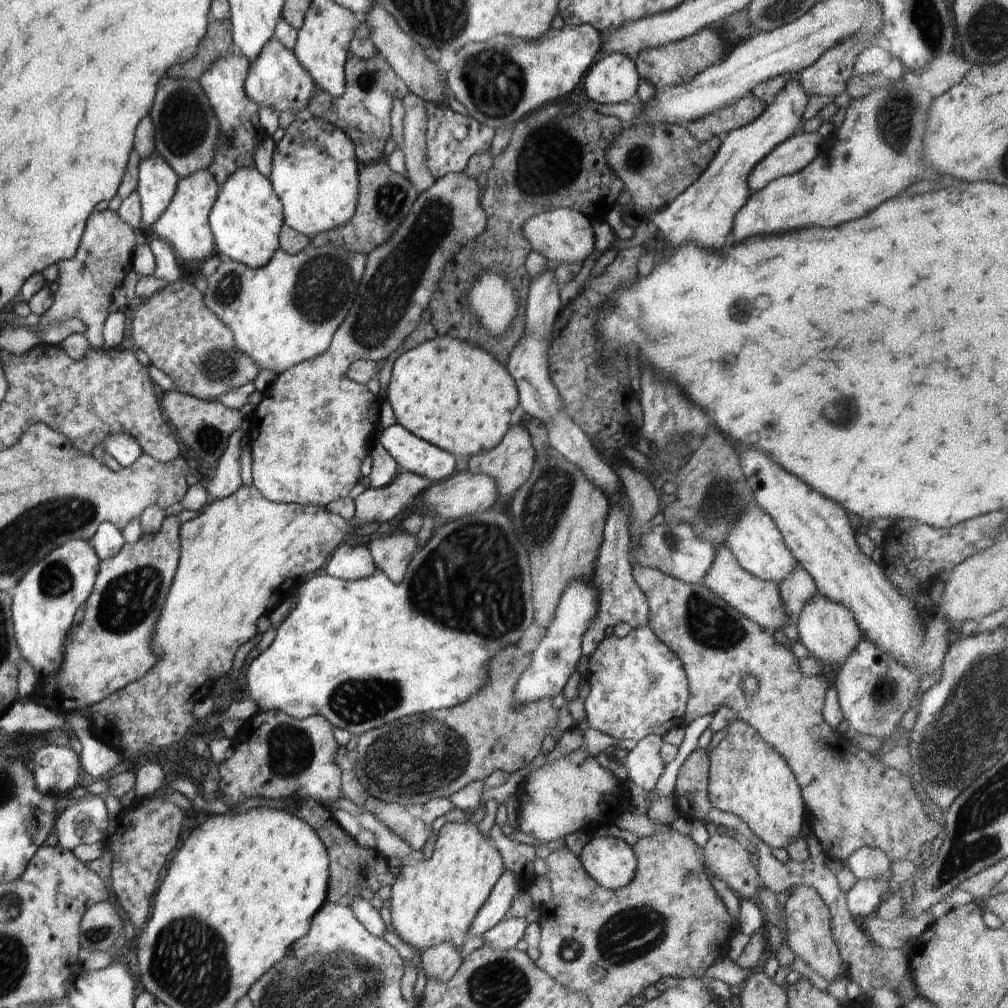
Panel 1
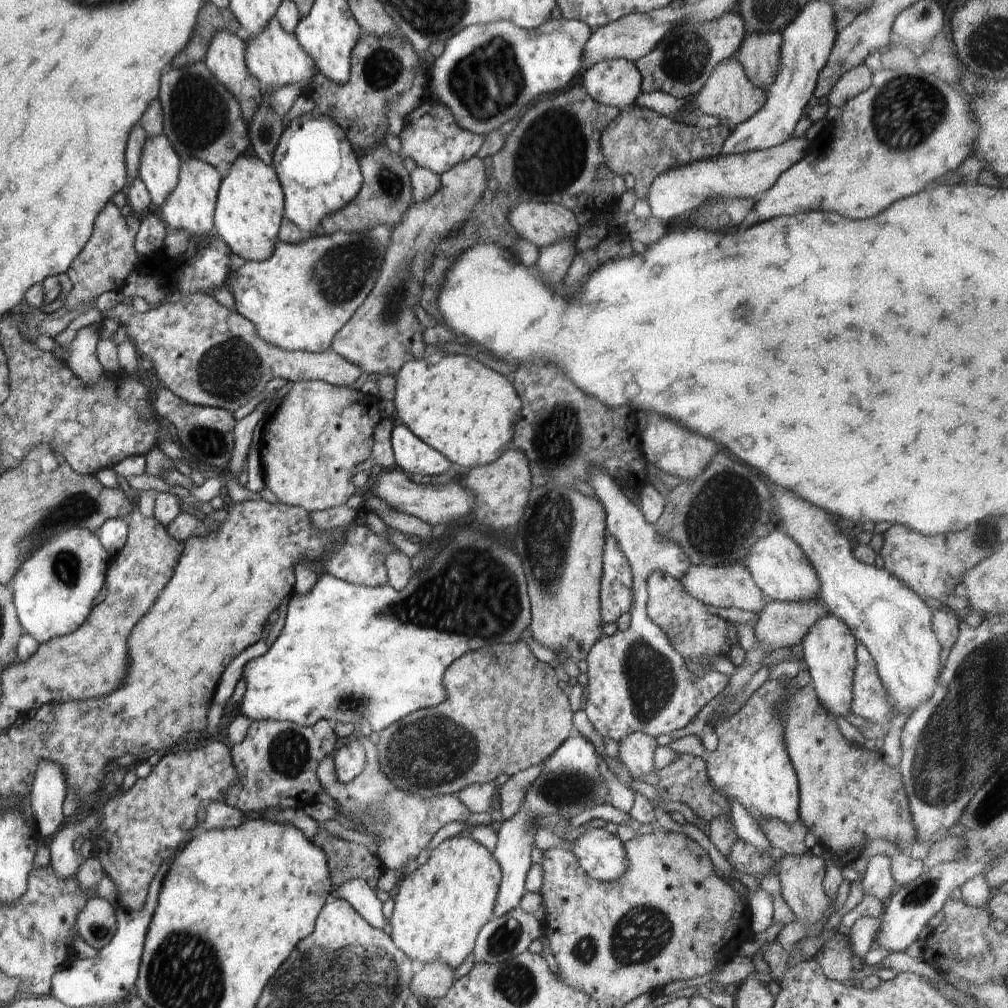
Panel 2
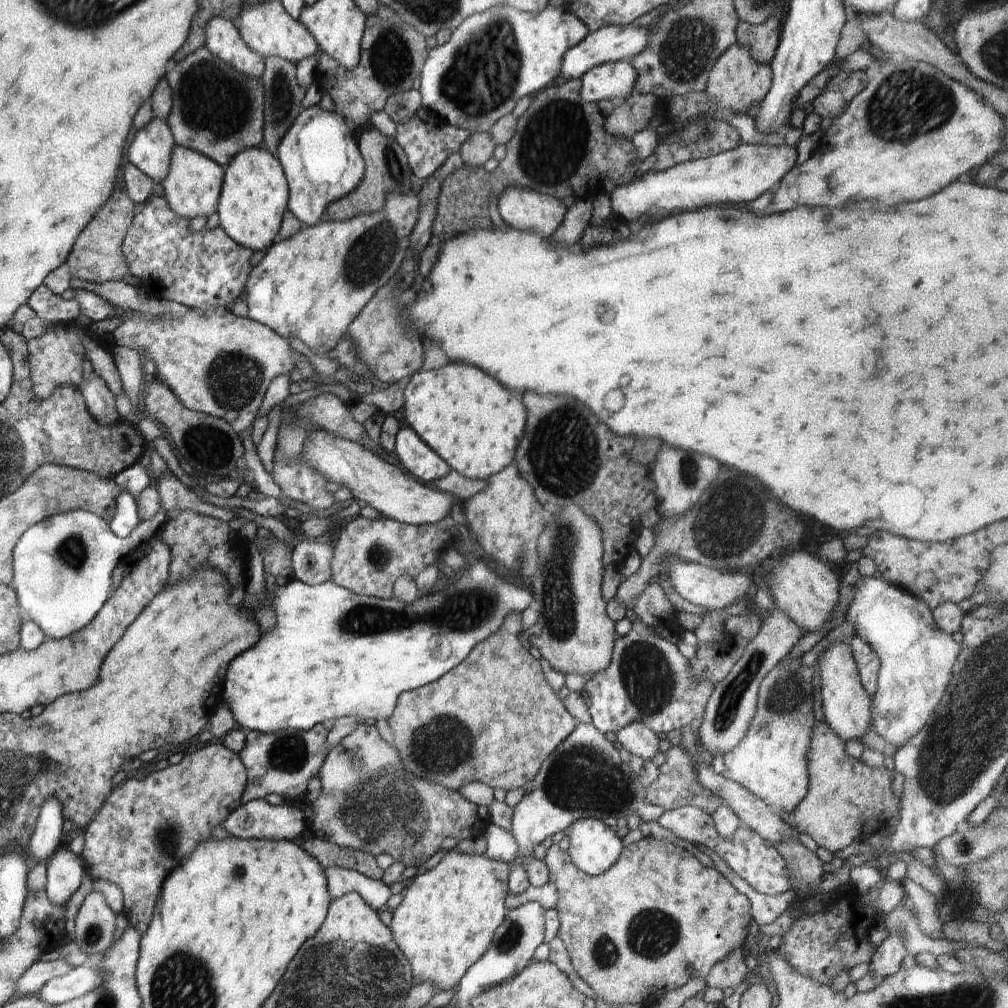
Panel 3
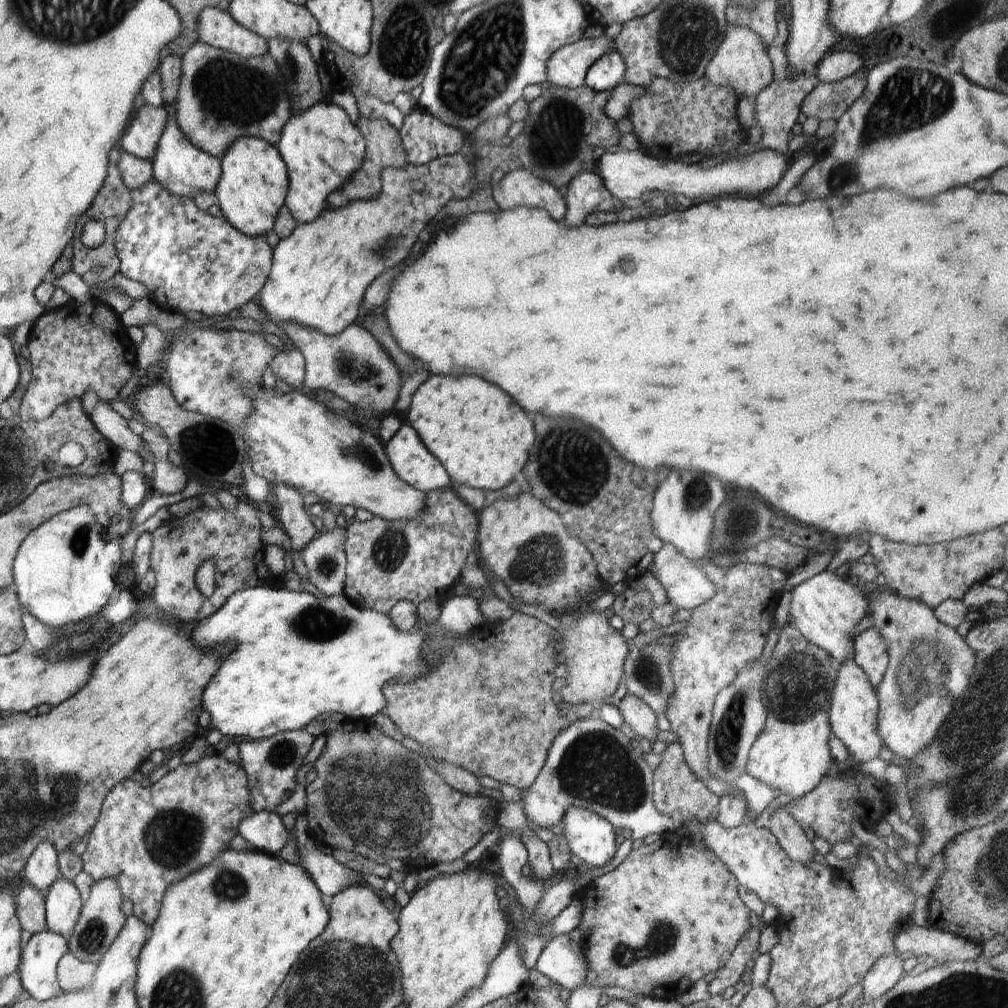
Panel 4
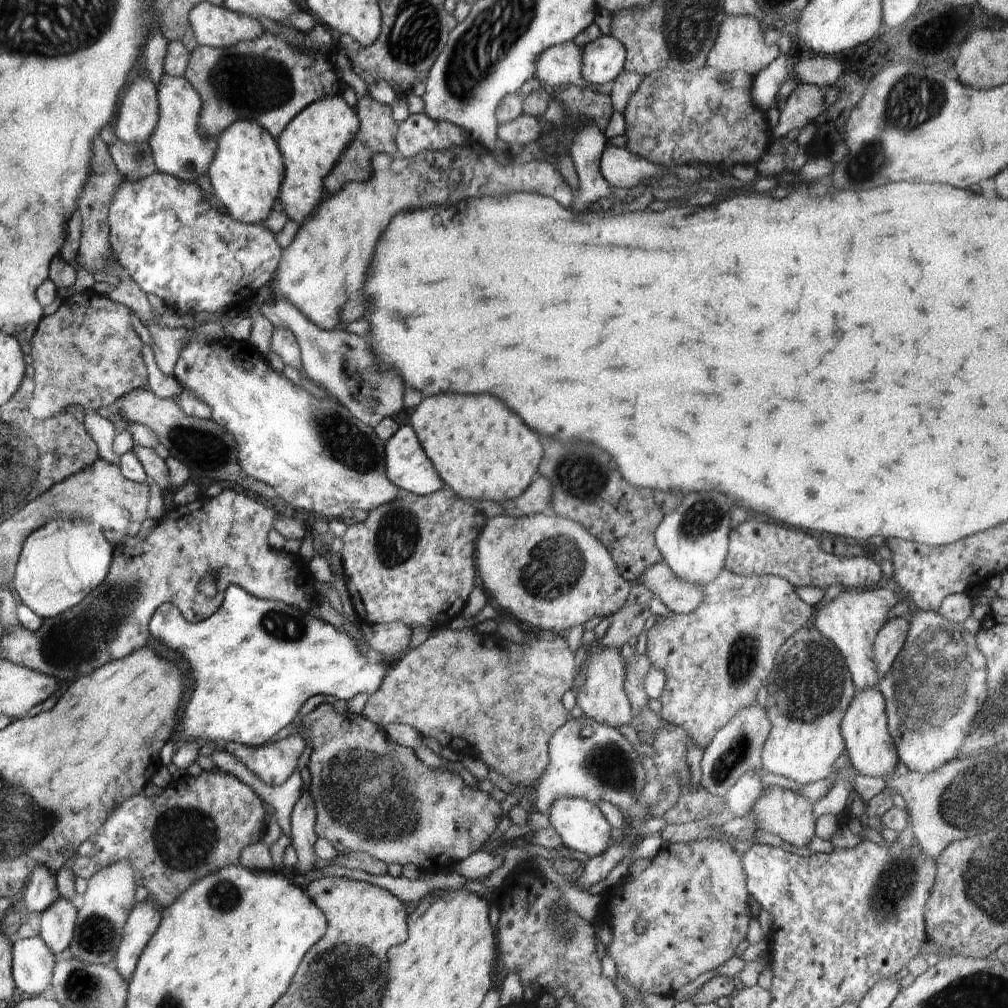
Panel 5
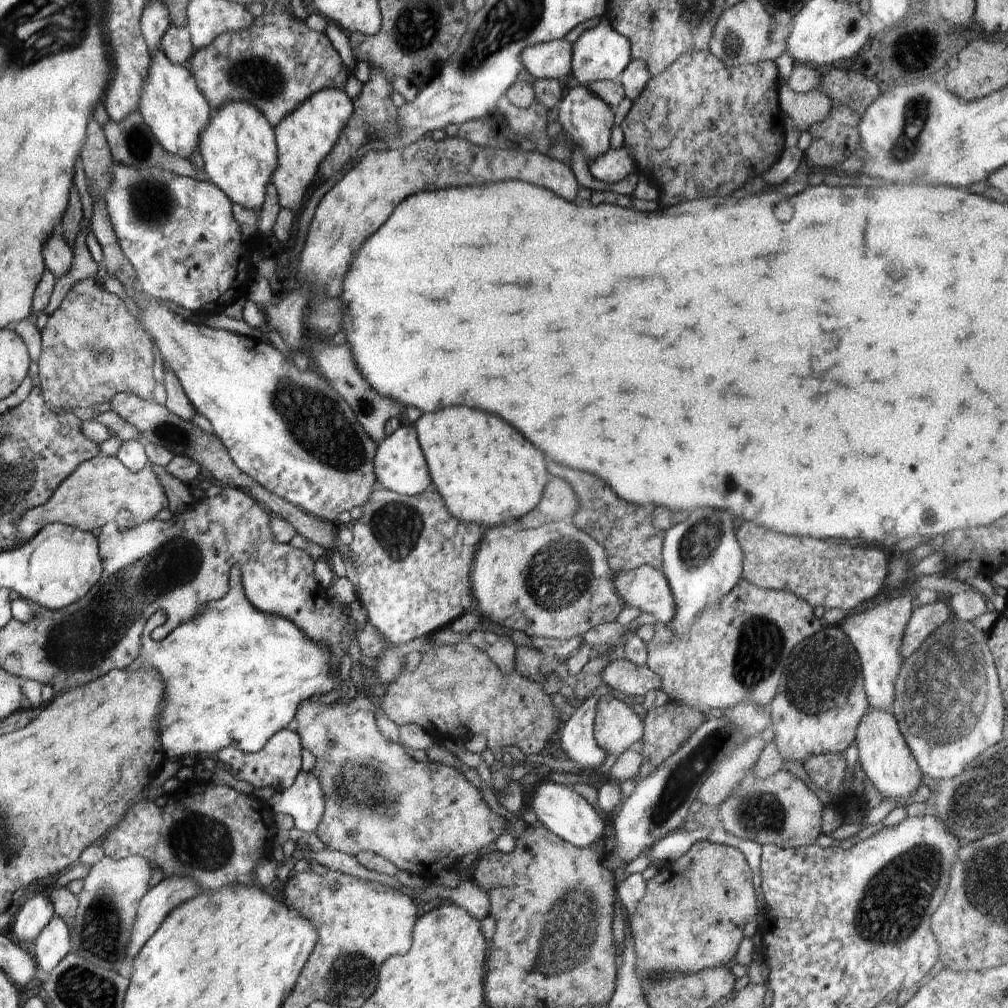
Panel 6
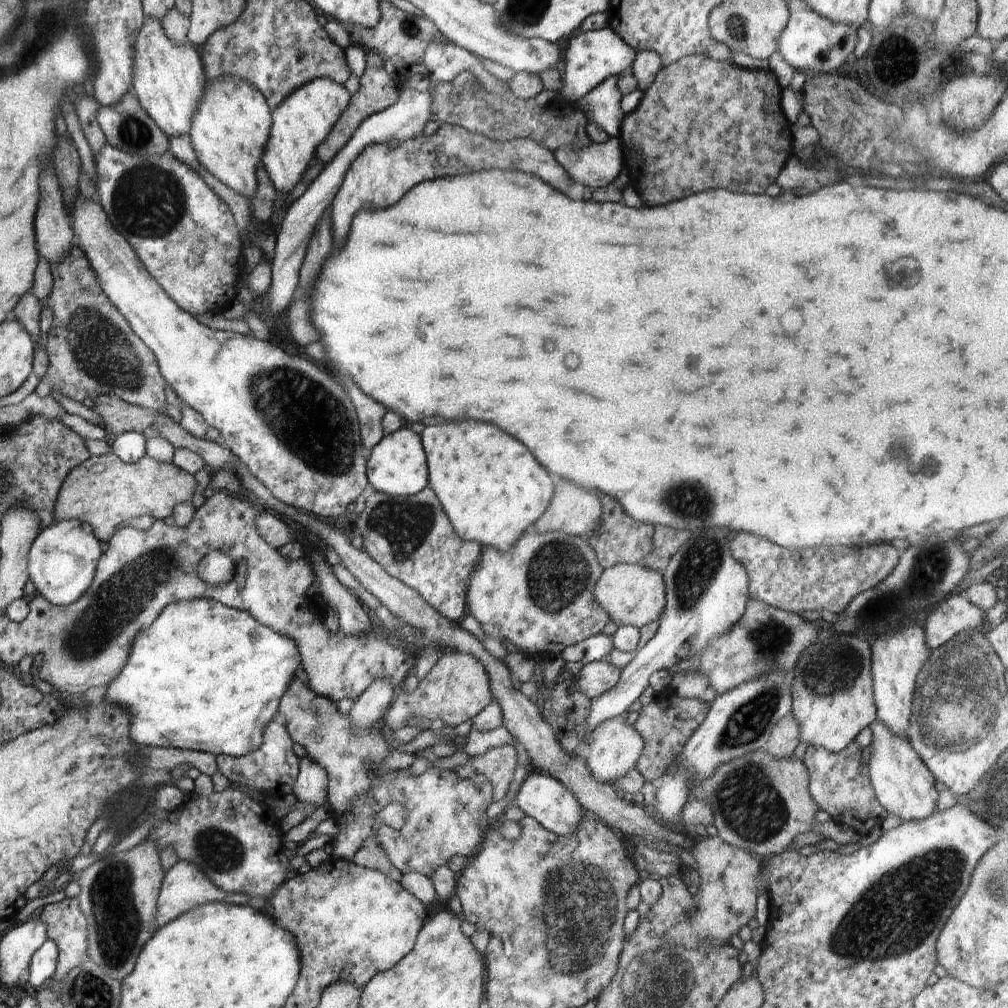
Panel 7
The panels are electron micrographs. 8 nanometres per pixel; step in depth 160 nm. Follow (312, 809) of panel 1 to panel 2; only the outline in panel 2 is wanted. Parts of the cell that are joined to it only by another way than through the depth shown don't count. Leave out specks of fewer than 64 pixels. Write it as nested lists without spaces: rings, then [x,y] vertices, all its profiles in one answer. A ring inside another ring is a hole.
[[[319,823],[318,833],[312,841],[321,848],[328,859],[334,888],[350,879],[367,881],[383,876],[385,869],[383,863],[376,855],[372,856],[366,845],[334,837],[324,829],[324,823]]]

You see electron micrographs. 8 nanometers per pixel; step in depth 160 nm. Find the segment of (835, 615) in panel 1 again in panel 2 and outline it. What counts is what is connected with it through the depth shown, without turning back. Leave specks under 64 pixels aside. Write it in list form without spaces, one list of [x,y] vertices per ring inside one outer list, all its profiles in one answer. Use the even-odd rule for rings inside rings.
[[[825,615],[810,626],[801,645],[804,661],[808,668],[810,683],[814,686],[818,701],[832,717],[846,717],[851,714],[852,684],[854,668],[856,667],[857,641],[852,636],[850,628],[833,615]]]

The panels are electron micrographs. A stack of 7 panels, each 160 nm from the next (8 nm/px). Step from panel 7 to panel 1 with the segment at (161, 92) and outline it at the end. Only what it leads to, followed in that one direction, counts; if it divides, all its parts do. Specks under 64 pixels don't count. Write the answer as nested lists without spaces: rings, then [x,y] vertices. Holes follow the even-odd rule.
[[[206,169],[179,178],[174,198],[172,198],[167,211],[163,213],[164,216],[162,216],[160,224],[156,224],[154,230],[161,240],[171,244],[172,252],[180,263],[186,260],[202,260],[210,256],[214,252],[213,250],[216,250],[208,216],[218,197],[219,190],[220,187],[216,184],[214,176]]]

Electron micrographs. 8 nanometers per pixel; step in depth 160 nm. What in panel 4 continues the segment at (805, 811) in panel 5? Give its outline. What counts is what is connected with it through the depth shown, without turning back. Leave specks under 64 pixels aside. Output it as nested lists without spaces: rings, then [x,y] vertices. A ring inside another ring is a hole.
[[[778,807],[770,818],[769,831],[774,834],[782,849],[793,860],[809,865],[816,853],[813,842],[806,837],[804,829],[791,817],[787,808]]]

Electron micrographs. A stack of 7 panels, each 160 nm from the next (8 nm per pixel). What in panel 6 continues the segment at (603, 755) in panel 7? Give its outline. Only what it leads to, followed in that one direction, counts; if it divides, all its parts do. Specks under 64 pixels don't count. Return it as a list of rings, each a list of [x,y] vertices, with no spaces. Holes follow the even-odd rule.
[[[611,696],[599,698],[593,729],[598,746],[617,757],[637,747],[644,734],[642,717],[624,701]]]

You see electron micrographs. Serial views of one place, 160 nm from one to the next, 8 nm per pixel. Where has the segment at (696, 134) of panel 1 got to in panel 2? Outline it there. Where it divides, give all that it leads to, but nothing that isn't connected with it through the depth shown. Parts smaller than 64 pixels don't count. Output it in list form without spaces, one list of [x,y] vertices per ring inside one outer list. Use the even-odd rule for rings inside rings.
[[[732,56],[729,59],[720,61],[712,71],[710,78],[704,83],[695,97],[692,108],[697,112],[703,112],[704,115],[720,116],[726,122],[723,124],[732,129],[734,126],[748,120],[755,115],[760,108],[764,106],[767,99],[767,92],[757,87],[748,77],[743,64],[740,64],[738,56]],[[734,125],[734,126],[733,126]]]

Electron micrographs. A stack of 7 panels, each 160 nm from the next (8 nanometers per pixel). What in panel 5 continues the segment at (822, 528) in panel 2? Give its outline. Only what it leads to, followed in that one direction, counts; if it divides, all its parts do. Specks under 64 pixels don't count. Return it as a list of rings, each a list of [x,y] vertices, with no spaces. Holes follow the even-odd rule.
[[[912,608],[910,611],[911,618],[909,623],[911,627],[907,632],[905,643],[902,650],[896,657],[894,664],[887,670],[880,678],[877,684],[877,689],[882,693],[886,703],[886,714],[888,719],[888,732],[894,741],[894,746],[899,756],[899,762],[905,764],[910,771],[916,771],[919,773],[931,773],[937,771],[940,767],[943,767],[951,760],[956,759],[956,756],[960,754],[960,748],[964,746],[964,740],[970,732],[972,732],[972,722],[976,718],[976,714],[980,710],[984,710],[984,704],[986,704],[986,698],[988,698],[988,690],[986,690],[986,670],[984,670],[984,664],[986,664],[985,656],[977,648],[977,642],[975,636],[969,631],[964,629],[963,625],[950,622],[947,618],[944,618],[939,612],[934,611],[920,611]]]

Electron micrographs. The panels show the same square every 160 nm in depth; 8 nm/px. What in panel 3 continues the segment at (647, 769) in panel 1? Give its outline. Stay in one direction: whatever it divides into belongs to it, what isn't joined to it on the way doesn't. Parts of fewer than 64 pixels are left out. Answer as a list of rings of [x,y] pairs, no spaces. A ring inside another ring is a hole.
[[[636,721],[624,726],[622,730],[613,734],[612,737],[616,742],[620,742],[628,752],[636,754],[636,756],[640,756],[644,760],[651,760],[659,751],[658,735],[649,726]]]

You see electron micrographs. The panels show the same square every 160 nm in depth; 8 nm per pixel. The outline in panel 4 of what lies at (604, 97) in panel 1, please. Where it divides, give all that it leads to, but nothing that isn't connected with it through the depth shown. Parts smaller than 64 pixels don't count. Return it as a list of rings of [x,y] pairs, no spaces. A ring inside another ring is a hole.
[[[616,48],[607,50],[596,62],[589,66],[585,76],[585,85],[593,91],[611,91],[620,82],[626,72],[623,56]]]

